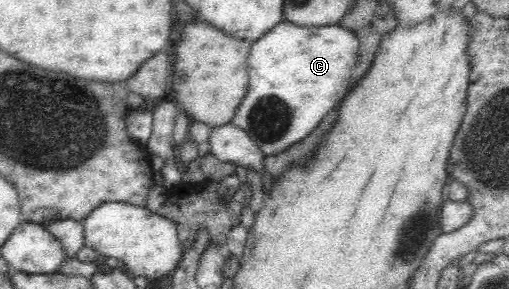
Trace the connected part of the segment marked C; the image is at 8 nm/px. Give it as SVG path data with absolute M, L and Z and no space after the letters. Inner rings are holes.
M278 22L250 46L248 90L230 123L246 131L265 156L306 138L346 94L348 78L358 62L358 42L352 31L339 24L316 27Z

